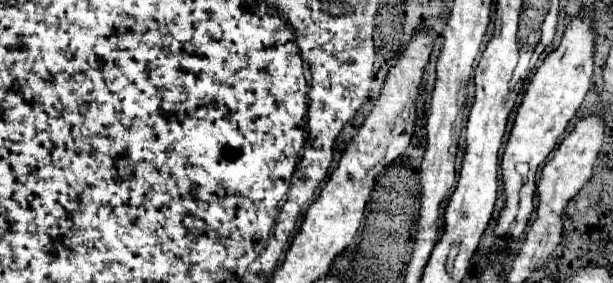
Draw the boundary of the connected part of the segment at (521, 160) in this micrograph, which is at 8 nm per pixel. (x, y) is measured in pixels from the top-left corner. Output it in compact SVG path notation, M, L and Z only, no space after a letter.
M575 16L567 26L559 48L553 50L533 74L529 88L523 96L523 102L517 110L517 118L501 160L505 206L495 226L497 244L505 238L519 240L521 234L525 232L525 226L533 214L537 170L553 152L553 148L559 142L559 136L565 132L569 120L579 110L585 94L591 88L591 74L593 74L593 30L589 18Z

